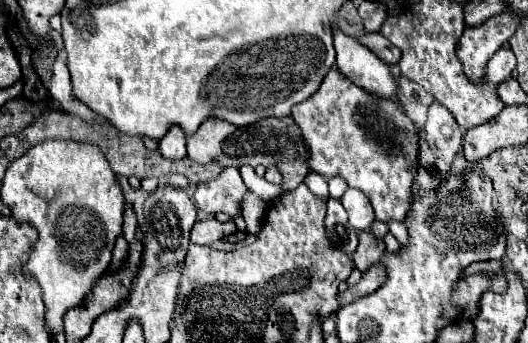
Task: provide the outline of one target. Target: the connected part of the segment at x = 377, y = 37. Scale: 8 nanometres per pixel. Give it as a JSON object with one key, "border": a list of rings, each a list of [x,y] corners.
{"border":[[[367,32],[359,38],[361,44],[365,44],[367,48],[371,48],[381,60],[389,62],[389,64],[397,64],[401,58],[401,50],[397,46],[393,46],[383,34],[379,32]]]}

